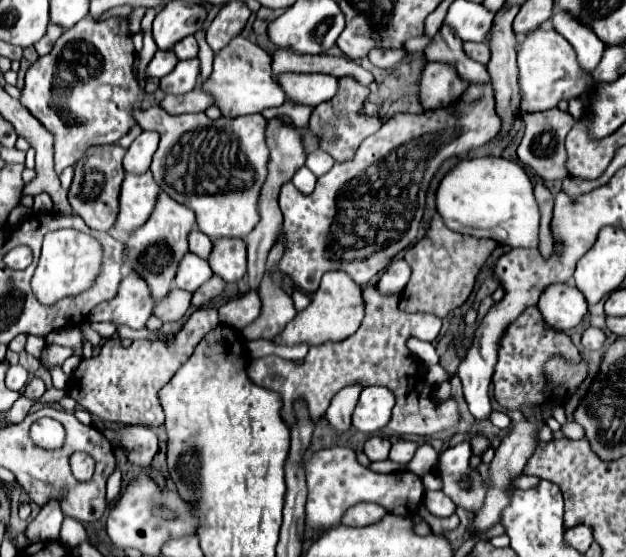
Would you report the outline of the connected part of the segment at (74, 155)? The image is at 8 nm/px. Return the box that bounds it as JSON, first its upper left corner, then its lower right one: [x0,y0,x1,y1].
[19,17,143,173]

